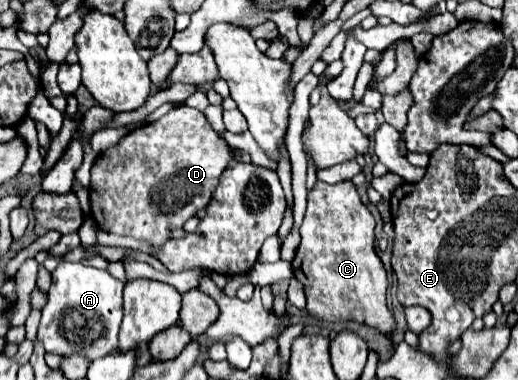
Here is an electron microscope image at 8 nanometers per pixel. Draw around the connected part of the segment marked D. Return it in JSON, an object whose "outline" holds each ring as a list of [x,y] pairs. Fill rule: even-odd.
{"outline":[[[187,105],[177,107],[163,115],[161,119],[147,123],[141,129],[125,135],[115,147],[103,151],[93,167],[91,167],[91,185],[89,185],[89,201],[91,201],[91,217],[99,225],[101,231],[127,235],[137,241],[151,245],[153,251],[159,251],[171,237],[171,231],[181,229],[189,217],[193,217],[199,209],[203,209],[231,159],[231,149],[227,143],[211,129],[205,115]]]}

